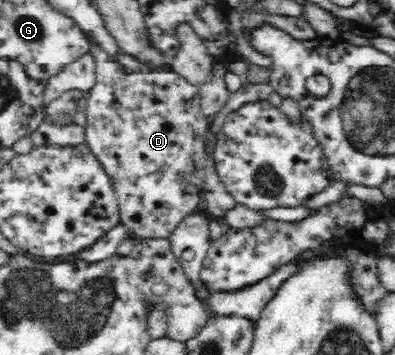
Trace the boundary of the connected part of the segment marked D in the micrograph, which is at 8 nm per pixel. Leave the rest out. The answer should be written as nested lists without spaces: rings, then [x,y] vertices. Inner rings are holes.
[[[90,44],[90,48],[96,63],[96,81],[87,91],[86,143],[112,182],[120,220],[129,227],[130,234],[145,239],[167,239],[177,223],[201,202],[211,119],[202,113],[199,87],[172,70],[127,72],[94,44]]]

